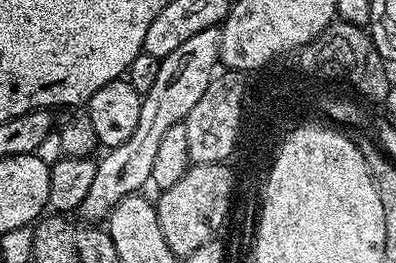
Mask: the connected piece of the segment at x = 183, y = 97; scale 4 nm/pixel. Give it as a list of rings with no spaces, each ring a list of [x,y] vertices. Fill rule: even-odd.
[[[219,27],[207,28],[202,30],[202,34],[194,34],[194,38],[182,42],[182,46],[178,46],[178,50],[174,50],[174,54],[165,56],[160,61],[158,78],[155,80],[153,88],[149,92],[143,93],[142,114],[138,117],[138,126],[135,128],[134,134],[130,134],[130,139],[127,142],[122,142],[122,146],[107,149],[103,153],[105,156],[96,160],[96,173],[94,174],[94,182],[90,186],[90,194],[86,194],[82,206],[78,209],[78,216],[81,221],[107,221],[108,215],[114,210],[114,206],[118,206],[121,198],[139,193],[143,189],[140,187],[151,181],[157,151],[163,136],[166,135],[166,130],[170,130],[170,126],[175,124],[183,124],[184,119],[190,114],[190,110],[194,110],[198,98],[202,98],[202,94],[206,94],[206,86],[210,86],[210,82],[217,75],[219,64]]]

